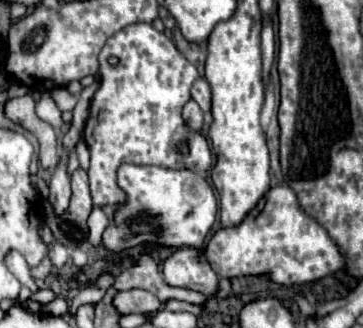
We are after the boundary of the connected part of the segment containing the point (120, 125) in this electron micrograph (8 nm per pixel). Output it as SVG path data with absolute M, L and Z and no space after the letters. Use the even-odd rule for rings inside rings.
M131 24L111 36L105 48L99 54L99 72L101 72L101 86L91 100L89 120L85 124L83 136L91 152L91 168L89 168L89 182L91 182L91 196L93 204L103 206L117 206L123 202L123 194L113 190L113 180L117 168L123 162L131 164L155 164L171 170L191 170L191 172L207 172L211 166L211 152L207 140L199 132L191 132L181 118L181 108L191 100L191 86L199 78L197 68L175 48L173 40L167 38L163 32L155 30L151 24ZM109 58L117 58L119 64L109 64Z

